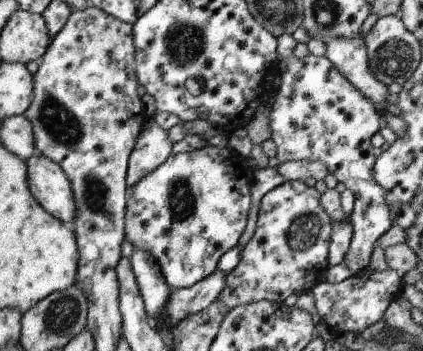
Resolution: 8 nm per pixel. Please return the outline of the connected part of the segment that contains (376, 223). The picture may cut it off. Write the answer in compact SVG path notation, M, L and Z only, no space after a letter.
M284 33L277 38L279 58L287 62L287 69L280 73L280 86L271 106L271 139L276 144L276 157L281 163L322 161L339 182L352 190L355 202L348 216L353 235L343 262L351 276L358 275L370 269L374 242L393 225L386 192L374 178L378 151L370 145L370 138L382 128L382 116L326 56L310 54L298 60L292 55L294 45L292 35Z

